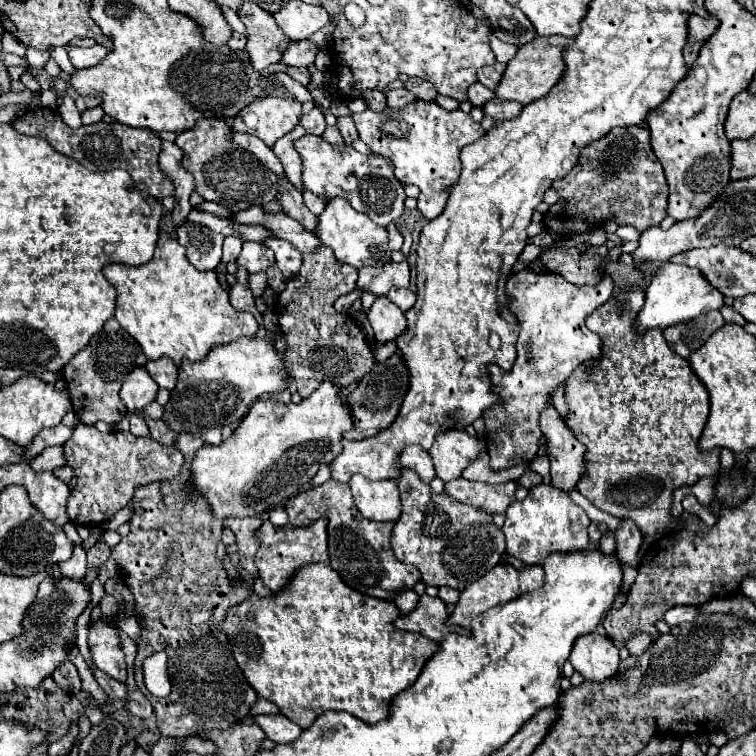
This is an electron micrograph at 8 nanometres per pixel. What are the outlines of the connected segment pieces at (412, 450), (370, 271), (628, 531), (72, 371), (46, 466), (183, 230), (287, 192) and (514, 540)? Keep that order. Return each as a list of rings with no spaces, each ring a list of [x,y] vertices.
[[[418,446],[406,448],[406,452],[402,452],[400,464],[402,464],[404,468],[416,470],[416,474],[420,476],[420,480],[426,482],[426,484],[436,476],[436,470],[434,470],[434,464],[432,464],[430,454],[428,454],[426,450],[418,448]]]
[[[408,262],[386,264],[386,268],[360,268],[356,288],[362,294],[386,296],[390,288],[408,288],[410,284],[410,268]]]
[[[626,518],[620,522],[614,534],[616,534],[616,550],[620,560],[624,564],[638,566],[638,548],[642,544],[642,534],[638,532],[636,524],[630,518]]]
[[[110,318],[102,326],[102,330],[92,336],[88,346],[80,350],[62,370],[74,414],[80,418],[80,422],[90,426],[98,420],[104,420],[108,424],[120,422],[120,418],[124,418],[128,412],[120,400],[120,386],[126,380],[128,372],[144,366],[146,362],[148,360],[142,348],[138,348],[138,342],[128,332],[124,332],[124,328],[114,318]]]
[[[46,448],[46,452],[42,452],[40,456],[36,456],[30,466],[34,470],[56,470],[60,466],[66,466],[66,456],[64,456],[64,448]]]
[[[184,222],[178,228],[178,242],[186,248],[188,260],[198,270],[216,270],[222,260],[222,240],[224,236],[218,236],[200,224]]]
[[[280,184],[280,202],[282,202],[284,210],[288,212],[288,216],[292,216],[296,222],[300,222],[302,228],[306,228],[306,232],[316,234],[318,218],[302,204],[302,192],[300,190],[286,188],[286,184]]]
[[[538,484],[530,488],[528,496],[522,502],[510,504],[506,510],[506,522],[502,532],[506,536],[506,552],[528,566],[540,564],[550,552],[572,552],[588,548],[588,524],[590,518],[586,512],[576,506],[570,494],[558,492],[550,484]]]

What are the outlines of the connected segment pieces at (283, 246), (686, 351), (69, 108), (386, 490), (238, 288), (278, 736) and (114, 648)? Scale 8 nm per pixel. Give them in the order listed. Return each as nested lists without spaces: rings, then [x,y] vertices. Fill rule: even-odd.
[[[274,238],[274,240],[266,240],[264,242],[268,248],[274,250],[276,254],[276,264],[278,268],[282,270],[284,278],[294,278],[298,276],[300,272],[300,266],[302,266],[302,254],[286,240],[280,240],[280,238]]]
[[[714,310],[708,316],[698,316],[694,320],[666,328],[664,338],[676,354],[690,358],[690,354],[698,350],[720,326],[724,326],[724,318],[718,310]]]
[[[62,94],[60,98],[62,98],[62,106],[58,108],[58,112],[60,112],[62,120],[64,120],[68,126],[78,128],[78,126],[82,124],[82,120],[80,120],[80,112],[78,112],[78,108],[76,108],[76,104],[74,104],[74,98],[72,98],[70,94]]]
[[[356,474],[356,478],[350,480],[350,488],[356,508],[364,518],[374,522],[396,522],[400,518],[398,484],[390,484],[390,480],[370,482]]]
[[[238,266],[238,270],[236,270],[236,284],[230,286],[230,302],[232,302],[234,308],[240,308],[244,312],[250,312],[258,320],[258,324],[260,324],[258,338],[264,338],[266,336],[266,330],[262,326],[262,314],[256,310],[254,296],[252,296],[252,290],[248,286],[248,272],[242,266]]]
[[[266,714],[266,716],[256,716],[254,718],[256,724],[264,730],[266,738],[276,742],[276,744],[286,744],[292,742],[300,736],[302,728],[298,724],[294,724],[292,720],[288,720],[282,714]]]
[[[98,620],[90,624],[88,644],[92,660],[98,662],[98,668],[102,672],[108,674],[110,678],[116,678],[118,682],[126,682],[126,662],[116,630],[108,628],[104,620]]]

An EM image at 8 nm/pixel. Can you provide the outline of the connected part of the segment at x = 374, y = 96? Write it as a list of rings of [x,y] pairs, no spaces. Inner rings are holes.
[[[380,90],[362,92],[362,98],[366,100],[368,108],[374,110],[374,112],[382,112],[382,110],[386,108],[386,96],[384,96],[384,92],[380,92]]]

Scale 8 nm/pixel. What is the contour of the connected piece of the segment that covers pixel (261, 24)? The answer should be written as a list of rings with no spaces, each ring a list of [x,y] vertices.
[[[244,2],[238,8],[238,16],[246,26],[246,50],[250,54],[252,66],[256,70],[264,70],[282,60],[290,38],[278,28],[274,16],[264,12],[254,2]]]

